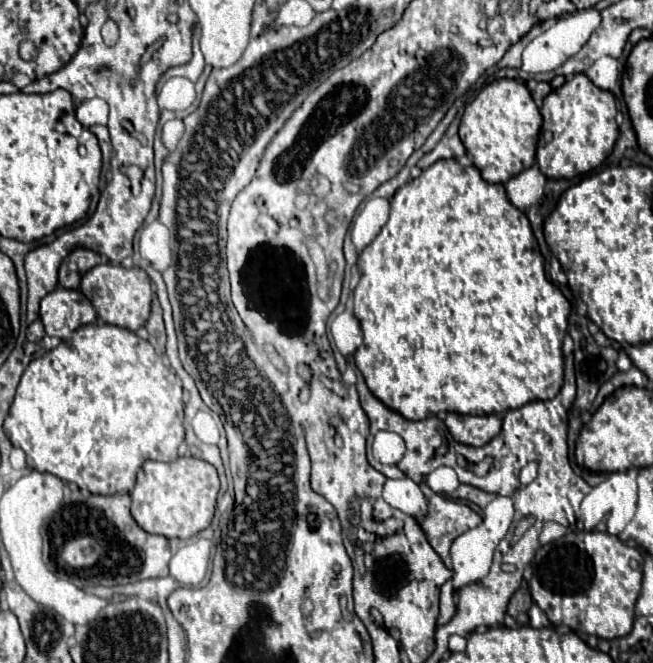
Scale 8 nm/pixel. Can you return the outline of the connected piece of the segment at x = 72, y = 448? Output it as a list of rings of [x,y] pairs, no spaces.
[[[103,324],[103,326],[81,326],[79,330],[75,330],[75,334],[67,340],[61,342],[57,348],[45,352],[41,358],[31,360],[31,364],[27,366],[27,370],[21,376],[15,400],[11,404],[11,416],[7,414],[5,418],[5,434],[11,440],[13,446],[21,448],[27,458],[29,458],[29,468],[39,470],[39,472],[49,472],[55,474],[61,480],[69,480],[75,482],[79,488],[85,488],[93,494],[117,494],[117,492],[131,492],[135,486],[135,474],[141,468],[141,464],[145,460],[163,460],[163,462],[173,462],[177,460],[177,448],[181,446],[181,442],[185,440],[185,430],[183,430],[183,388],[181,388],[181,380],[175,376],[175,372],[165,366],[163,358],[155,352],[155,348],[139,338],[135,332],[119,328],[119,326],[111,326],[111,324]]]

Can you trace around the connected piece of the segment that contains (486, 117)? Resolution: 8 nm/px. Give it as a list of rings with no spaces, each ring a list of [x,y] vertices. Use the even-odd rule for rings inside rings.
[[[503,78],[485,86],[479,96],[465,106],[459,136],[481,176],[491,184],[505,184],[509,178],[535,164],[539,128],[541,114],[525,82]]]

